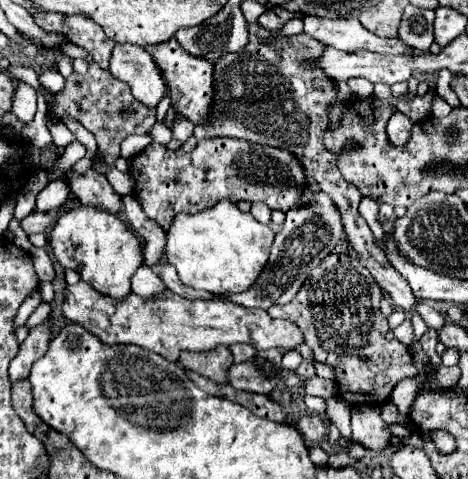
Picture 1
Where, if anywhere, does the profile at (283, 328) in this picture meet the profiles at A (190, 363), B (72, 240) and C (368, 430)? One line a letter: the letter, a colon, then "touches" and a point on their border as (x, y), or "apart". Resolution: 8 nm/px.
A: touches (201, 351)
B: touches (103, 293)
C: apart

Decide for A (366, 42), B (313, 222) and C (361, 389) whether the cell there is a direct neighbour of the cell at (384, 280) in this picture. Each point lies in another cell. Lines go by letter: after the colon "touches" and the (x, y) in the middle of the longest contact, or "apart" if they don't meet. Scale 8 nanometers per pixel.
A: touches (317, 40)
B: touches (335, 207)
C: touches (367, 269)

